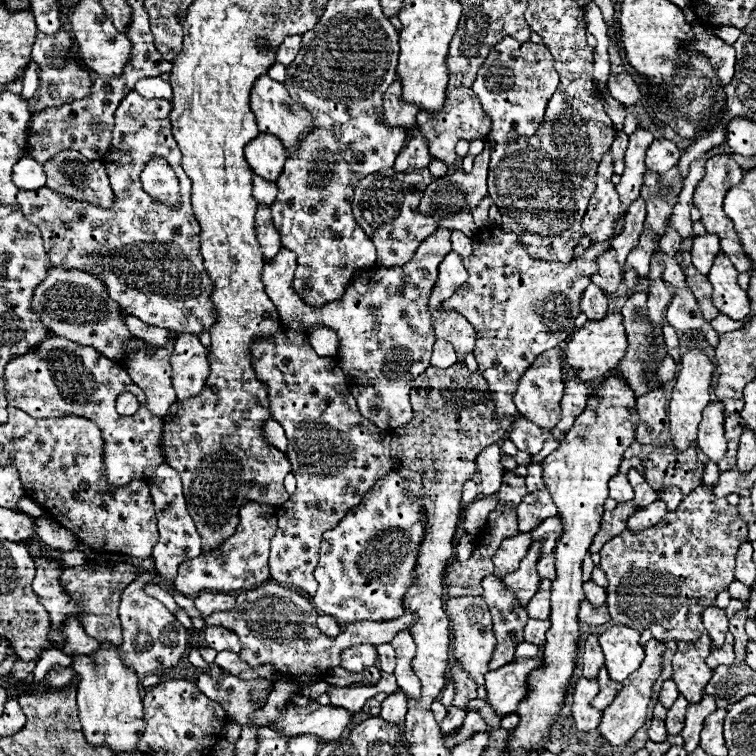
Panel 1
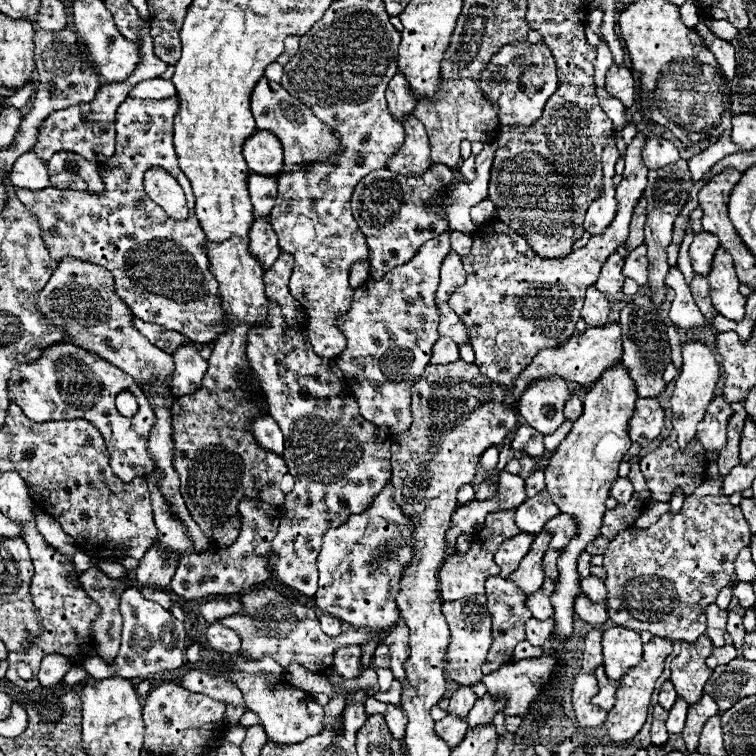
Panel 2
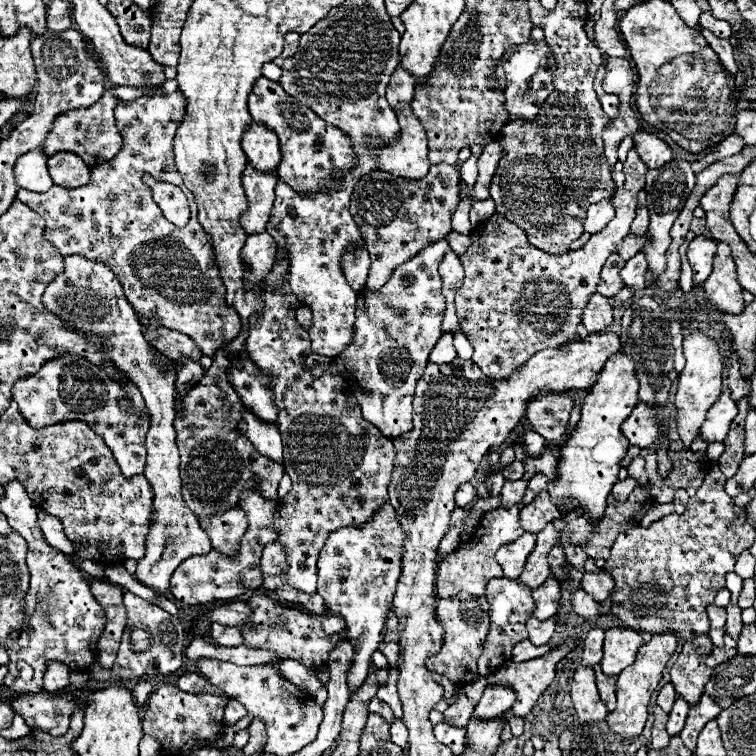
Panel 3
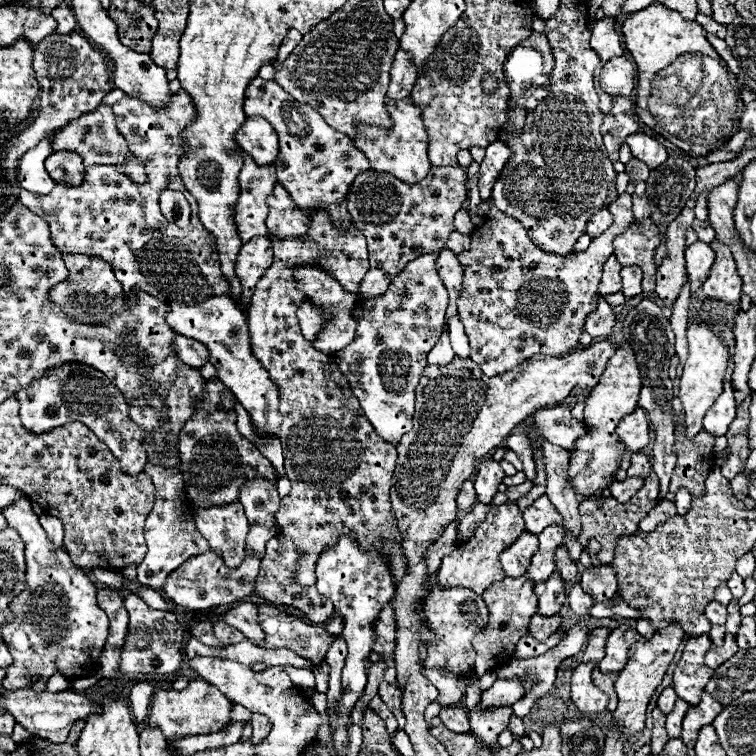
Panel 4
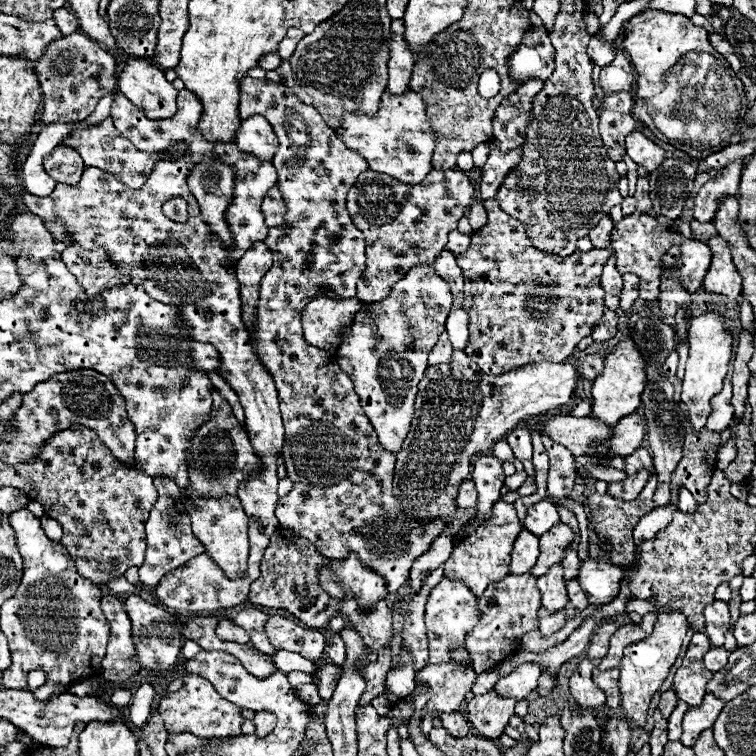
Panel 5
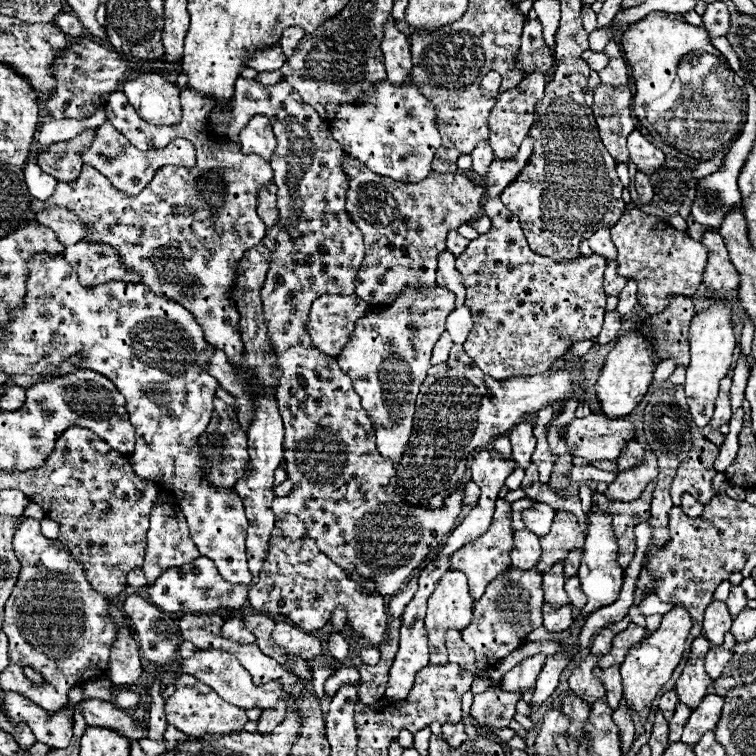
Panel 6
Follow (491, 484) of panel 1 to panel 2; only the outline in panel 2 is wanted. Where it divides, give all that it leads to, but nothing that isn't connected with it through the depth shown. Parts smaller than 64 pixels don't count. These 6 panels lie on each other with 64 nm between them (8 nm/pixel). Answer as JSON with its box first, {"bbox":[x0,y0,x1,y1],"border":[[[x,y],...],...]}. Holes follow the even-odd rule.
{"bbox":[480,446,498,470],"border":[[[492,446],[492,448],[488,448],[484,454],[482,454],[482,458],[480,458],[480,464],[482,464],[482,468],[484,470],[494,470],[496,468],[496,464],[498,464],[498,448],[496,446]]]}

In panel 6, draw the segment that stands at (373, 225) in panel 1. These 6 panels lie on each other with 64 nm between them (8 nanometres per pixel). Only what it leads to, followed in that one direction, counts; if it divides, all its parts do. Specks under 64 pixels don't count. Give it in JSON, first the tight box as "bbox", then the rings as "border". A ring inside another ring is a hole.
{"bbox":[342,156,484,304],"border":[[[348,156],[342,162],[344,174],[348,176],[348,194],[346,194],[346,210],[352,222],[362,230],[366,242],[366,256],[354,280],[356,296],[368,300],[372,304],[390,304],[404,288],[430,288],[436,286],[436,258],[444,252],[446,234],[456,230],[462,224],[468,224],[480,218],[484,188],[472,184],[464,174],[438,174],[430,172],[420,182],[400,182],[388,176],[380,176],[370,172],[362,162]]]}

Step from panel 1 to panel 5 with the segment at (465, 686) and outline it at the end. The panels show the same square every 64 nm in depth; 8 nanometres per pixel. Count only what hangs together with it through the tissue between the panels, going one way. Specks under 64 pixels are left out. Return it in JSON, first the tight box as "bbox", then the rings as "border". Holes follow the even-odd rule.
{"bbox":[442,712,470,736],"border":[[[462,712],[458,714],[444,714],[442,716],[442,726],[450,732],[450,736],[468,736],[470,734],[470,724]]]}

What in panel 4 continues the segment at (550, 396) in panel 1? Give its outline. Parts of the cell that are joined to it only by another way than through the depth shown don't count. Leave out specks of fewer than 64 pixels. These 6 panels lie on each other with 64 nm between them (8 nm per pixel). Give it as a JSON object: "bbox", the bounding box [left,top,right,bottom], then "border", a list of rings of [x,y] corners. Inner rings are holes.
{"bbox":[534,406,586,450],"border":[[[558,406],[538,410],[534,414],[534,424],[542,438],[566,450],[576,448],[576,440],[586,432],[586,424],[582,420],[576,420],[570,414],[570,408],[558,408]]]}

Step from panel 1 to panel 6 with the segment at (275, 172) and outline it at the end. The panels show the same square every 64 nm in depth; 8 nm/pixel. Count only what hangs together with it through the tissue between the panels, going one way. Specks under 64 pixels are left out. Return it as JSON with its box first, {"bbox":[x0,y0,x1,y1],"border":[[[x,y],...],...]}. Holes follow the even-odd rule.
{"bbox":[240,116,276,160],"border":[[[254,116],[240,132],[240,146],[244,154],[258,154],[270,160],[276,148],[276,138],[272,134],[270,120],[264,116]]]}

